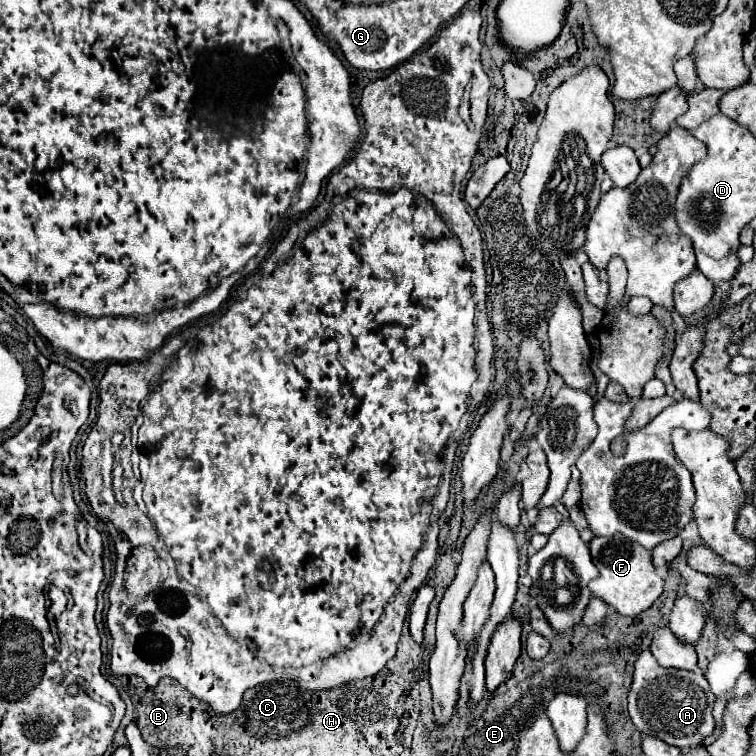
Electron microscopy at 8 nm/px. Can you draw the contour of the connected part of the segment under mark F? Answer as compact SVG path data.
M615 533L613 537L593 537L589 541L591 557L601 577L589 583L589 589L595 597L601 597L621 615L639 615L649 609L653 601L663 593L663 579L657 575L651 563L651 551L641 547L635 541Z

